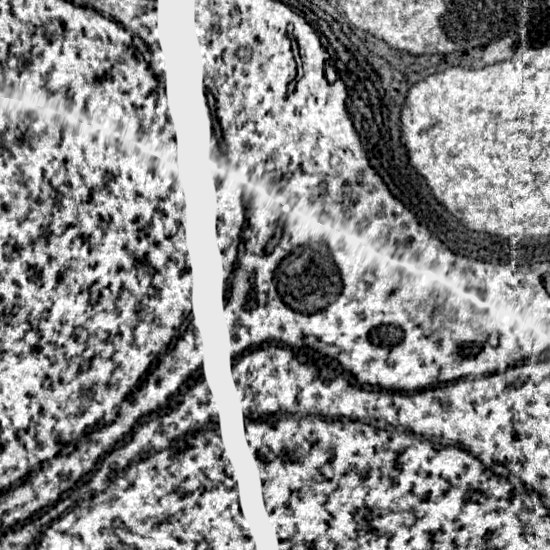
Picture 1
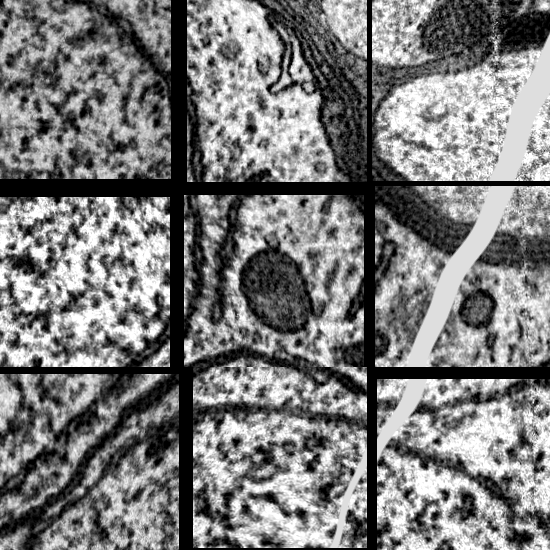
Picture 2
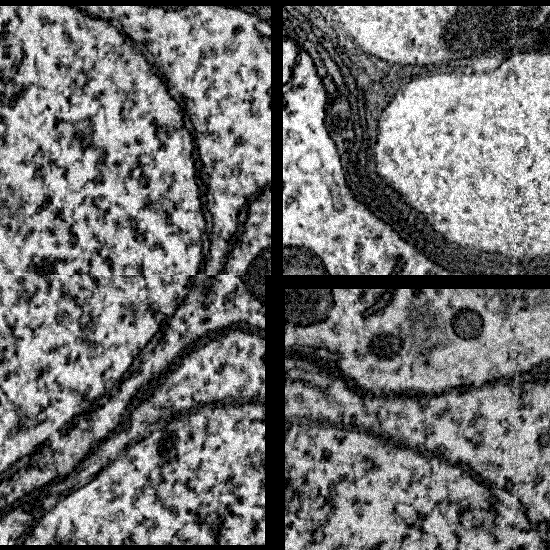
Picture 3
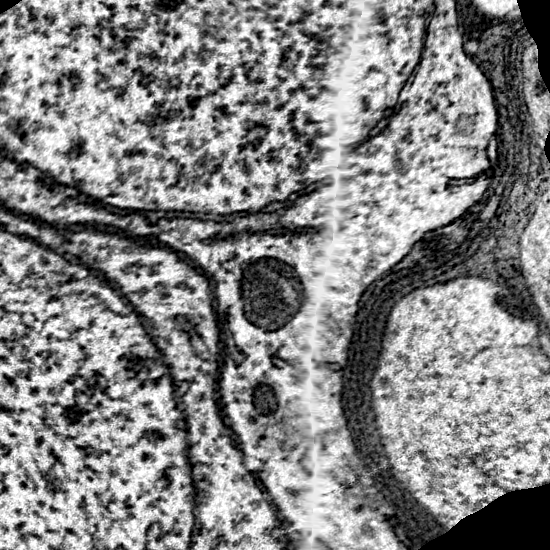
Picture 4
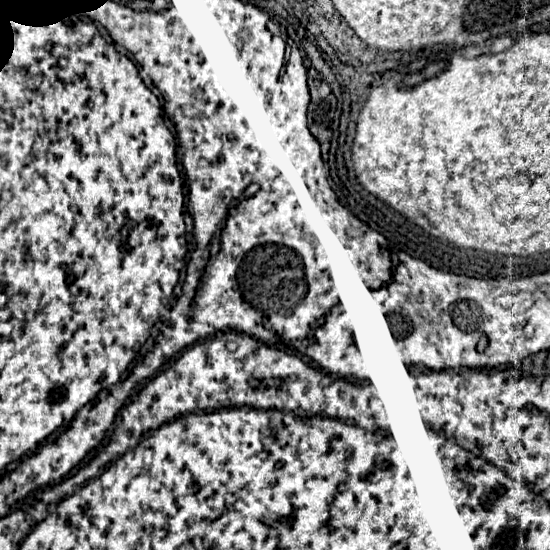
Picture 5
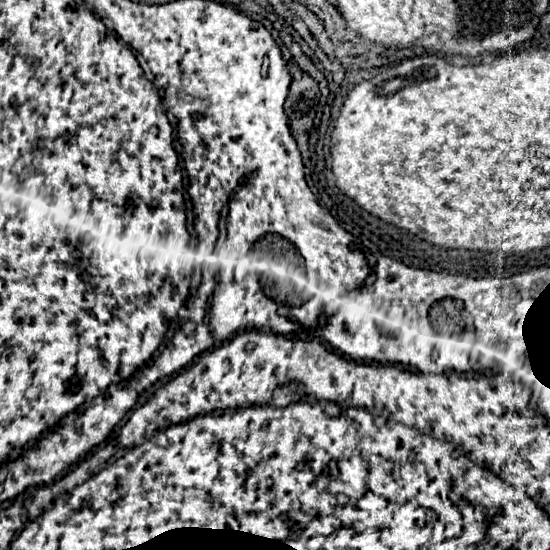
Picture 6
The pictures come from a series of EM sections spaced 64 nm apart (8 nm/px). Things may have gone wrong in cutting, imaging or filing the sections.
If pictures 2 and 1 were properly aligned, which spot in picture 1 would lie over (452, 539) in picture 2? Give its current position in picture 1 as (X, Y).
(453, 516)

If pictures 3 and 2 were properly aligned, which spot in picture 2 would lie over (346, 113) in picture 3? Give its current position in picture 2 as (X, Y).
(332, 110)

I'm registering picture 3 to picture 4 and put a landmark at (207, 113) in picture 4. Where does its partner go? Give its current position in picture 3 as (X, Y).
(89, 271)

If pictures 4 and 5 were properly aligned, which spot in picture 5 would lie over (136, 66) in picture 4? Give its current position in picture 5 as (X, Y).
(17, 317)

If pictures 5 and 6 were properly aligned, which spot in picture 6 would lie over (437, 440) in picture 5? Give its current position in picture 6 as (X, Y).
(436, 449)

